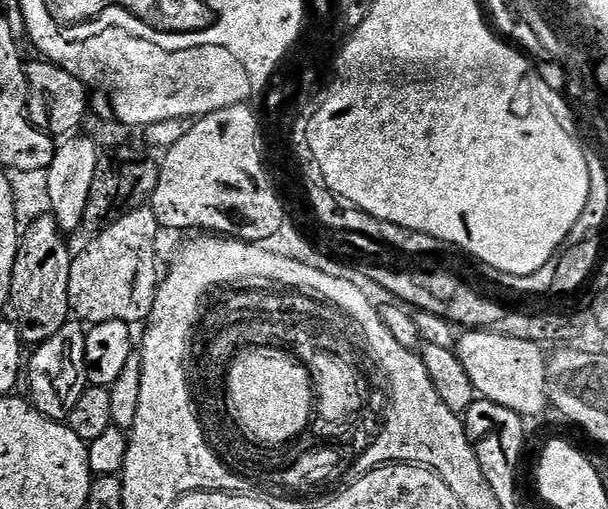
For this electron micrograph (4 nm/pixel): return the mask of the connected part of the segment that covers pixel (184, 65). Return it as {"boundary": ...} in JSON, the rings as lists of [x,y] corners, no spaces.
{"boundary":[[[112,31],[86,46],[72,48],[72,56],[84,56],[84,72],[77,78],[86,86],[101,84],[112,103],[111,115],[133,130],[174,118],[192,120],[249,99],[248,79],[240,64],[219,49],[169,55],[150,42]]]}

